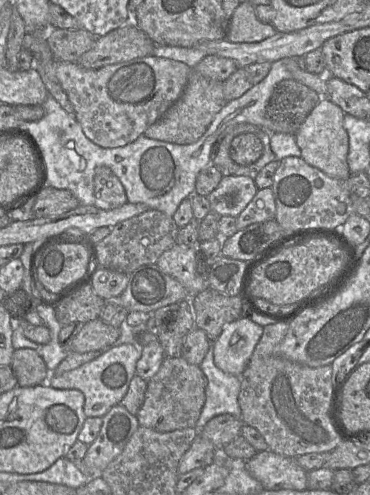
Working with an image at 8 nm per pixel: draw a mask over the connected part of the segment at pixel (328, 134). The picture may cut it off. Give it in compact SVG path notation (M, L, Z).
M321 97L295 133L302 159L328 176L342 182L346 182L351 175L347 162L349 138L343 125L344 116L345 113L339 106L331 102L328 97Z

